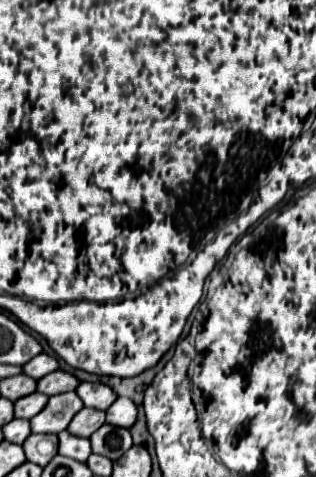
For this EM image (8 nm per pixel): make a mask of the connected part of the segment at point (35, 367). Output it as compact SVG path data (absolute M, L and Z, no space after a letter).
M40 354L40 356L32 358L30 364L24 364L24 374L28 374L28 376L40 380L42 376L46 376L46 374L58 370L58 366L60 366L60 364L58 364L58 360L56 360L54 356Z

